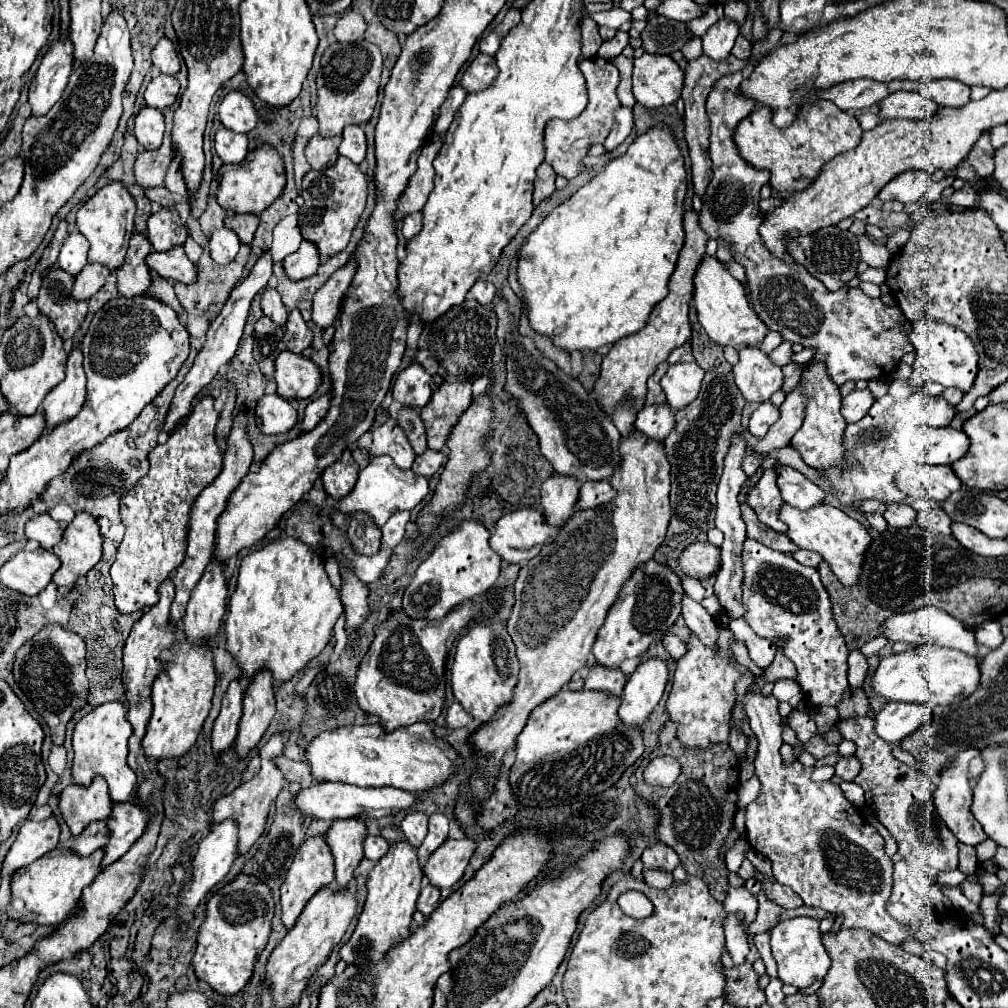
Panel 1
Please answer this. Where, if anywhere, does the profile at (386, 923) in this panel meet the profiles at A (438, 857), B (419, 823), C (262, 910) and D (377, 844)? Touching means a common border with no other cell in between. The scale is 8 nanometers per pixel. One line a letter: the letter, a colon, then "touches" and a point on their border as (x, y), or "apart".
A: touches (423, 873)
B: touches (409, 843)
C: apart
D: touches (385, 853)

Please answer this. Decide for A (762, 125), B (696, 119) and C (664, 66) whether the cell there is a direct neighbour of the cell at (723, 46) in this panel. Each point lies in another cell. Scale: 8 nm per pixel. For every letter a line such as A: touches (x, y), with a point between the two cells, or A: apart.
A: apart
B: touches (715, 59)
C: apart

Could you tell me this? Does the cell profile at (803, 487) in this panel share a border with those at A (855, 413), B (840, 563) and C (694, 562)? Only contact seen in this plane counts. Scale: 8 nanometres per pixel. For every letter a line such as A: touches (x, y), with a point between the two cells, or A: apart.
A: apart
B: touches (802, 509)
C: apart

